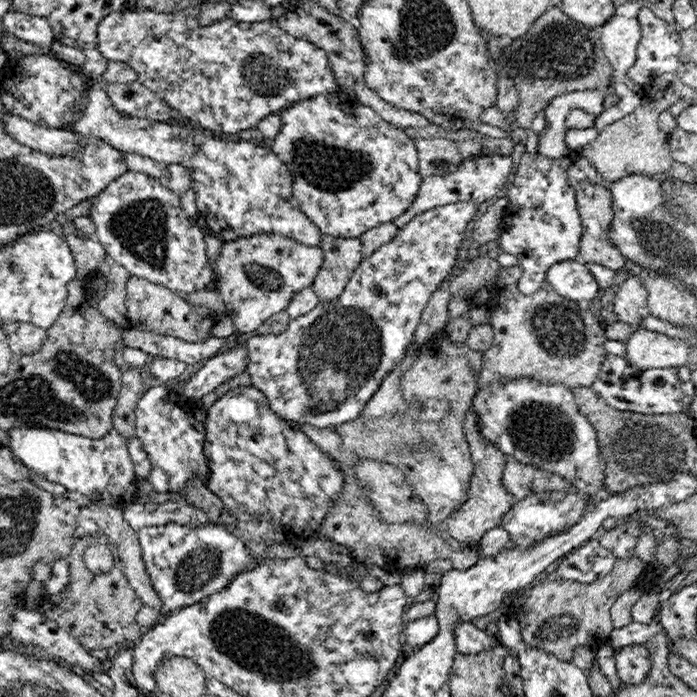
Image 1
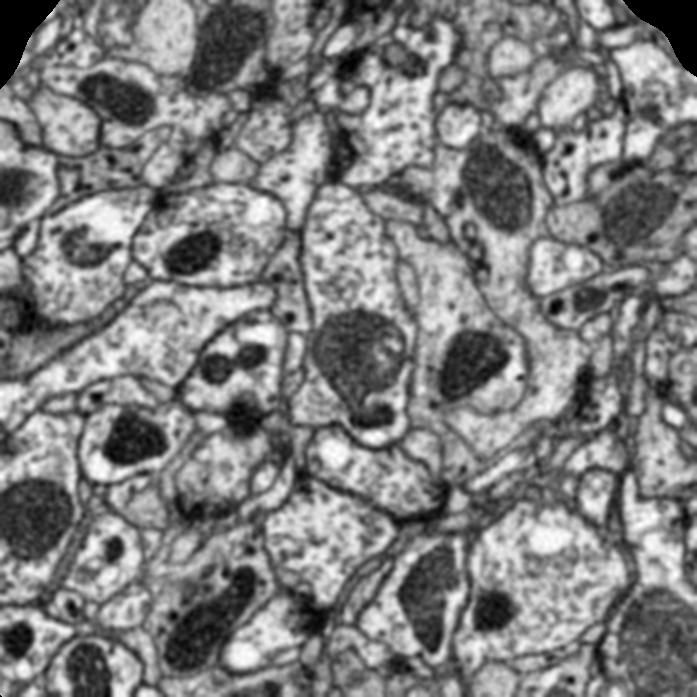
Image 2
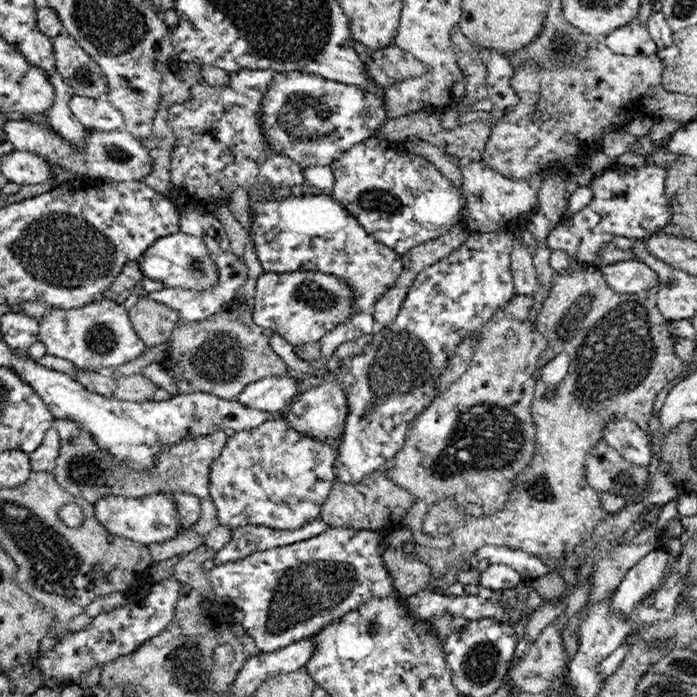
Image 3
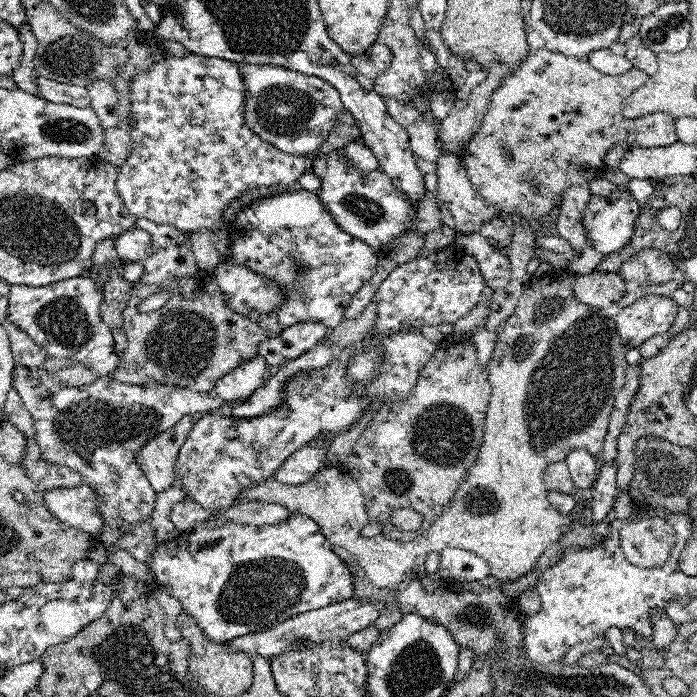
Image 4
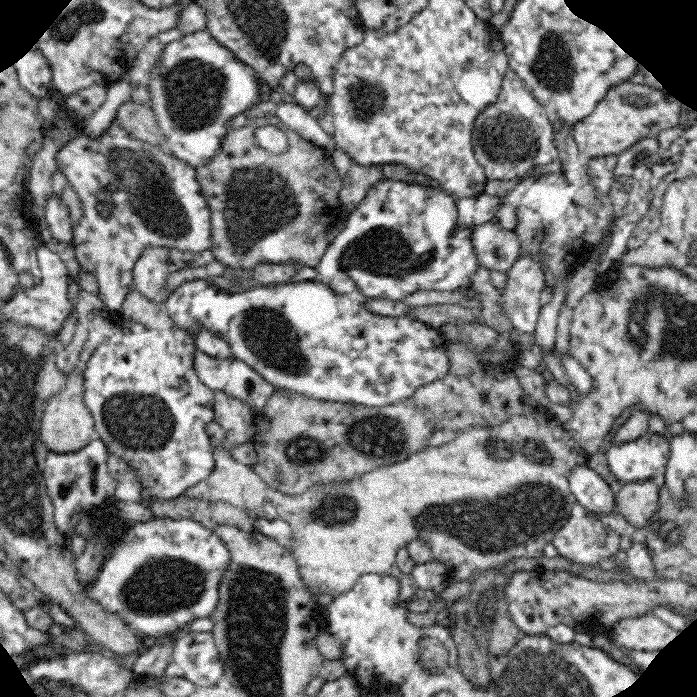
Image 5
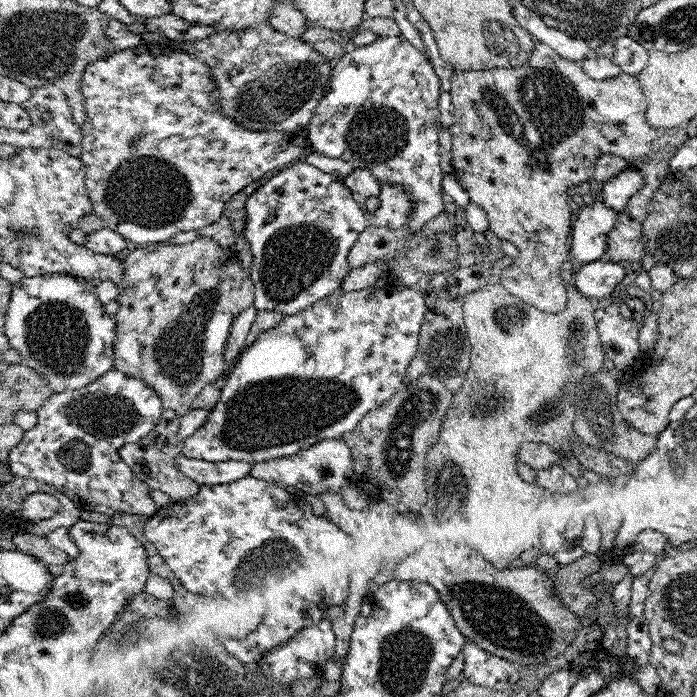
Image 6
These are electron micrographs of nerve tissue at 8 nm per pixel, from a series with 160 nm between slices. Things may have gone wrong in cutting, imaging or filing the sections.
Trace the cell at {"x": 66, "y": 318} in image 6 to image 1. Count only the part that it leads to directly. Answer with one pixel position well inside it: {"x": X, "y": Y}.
{"x": 28, "y": 283}

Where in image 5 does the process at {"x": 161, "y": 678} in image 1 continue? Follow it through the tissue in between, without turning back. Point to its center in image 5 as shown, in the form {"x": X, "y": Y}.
{"x": 67, "y": 425}

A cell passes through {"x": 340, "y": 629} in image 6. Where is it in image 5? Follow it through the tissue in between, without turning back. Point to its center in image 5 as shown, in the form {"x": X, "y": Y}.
{"x": 494, "y": 494}

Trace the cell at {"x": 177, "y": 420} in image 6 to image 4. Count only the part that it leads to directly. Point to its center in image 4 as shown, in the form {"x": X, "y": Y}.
{"x": 158, "y": 459}

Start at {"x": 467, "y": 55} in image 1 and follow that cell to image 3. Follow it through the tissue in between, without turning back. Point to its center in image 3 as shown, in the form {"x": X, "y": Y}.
{"x": 433, "y": 7}

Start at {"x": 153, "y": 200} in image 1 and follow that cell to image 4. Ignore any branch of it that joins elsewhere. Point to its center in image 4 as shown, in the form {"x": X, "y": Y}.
{"x": 134, "y": 246}

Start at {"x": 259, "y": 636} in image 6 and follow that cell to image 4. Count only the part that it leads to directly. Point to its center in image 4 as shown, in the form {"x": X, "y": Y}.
{"x": 264, "y": 696}

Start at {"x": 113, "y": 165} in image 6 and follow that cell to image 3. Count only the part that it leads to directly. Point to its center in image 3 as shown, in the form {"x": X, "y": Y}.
{"x": 221, "y": 145}

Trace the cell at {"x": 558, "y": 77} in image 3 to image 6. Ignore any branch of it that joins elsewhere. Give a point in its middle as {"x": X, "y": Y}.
{"x": 517, "y": 138}

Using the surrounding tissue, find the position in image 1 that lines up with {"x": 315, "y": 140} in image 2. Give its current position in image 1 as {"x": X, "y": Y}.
{"x": 495, "y": 186}

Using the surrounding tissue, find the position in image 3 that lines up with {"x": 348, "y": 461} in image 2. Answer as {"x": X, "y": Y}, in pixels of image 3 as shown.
{"x": 323, "y": 444}

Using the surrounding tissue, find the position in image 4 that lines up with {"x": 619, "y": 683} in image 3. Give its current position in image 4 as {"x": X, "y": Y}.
{"x": 553, "y": 696}

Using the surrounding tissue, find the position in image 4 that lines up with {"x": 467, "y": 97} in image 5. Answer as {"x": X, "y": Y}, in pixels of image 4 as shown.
{"x": 222, "y": 117}

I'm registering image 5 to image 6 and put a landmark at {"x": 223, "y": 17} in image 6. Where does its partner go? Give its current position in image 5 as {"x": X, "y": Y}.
{"x": 536, "y": 57}

